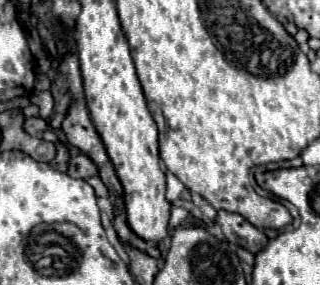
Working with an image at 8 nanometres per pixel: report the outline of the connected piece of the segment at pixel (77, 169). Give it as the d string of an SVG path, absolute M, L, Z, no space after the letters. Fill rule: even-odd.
M77 155L77 157L69 159L67 173L75 179L87 179L91 175L97 175L97 167L95 167L95 163L91 163L91 159L87 159L87 155Z

